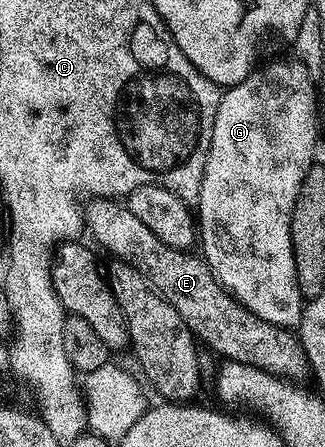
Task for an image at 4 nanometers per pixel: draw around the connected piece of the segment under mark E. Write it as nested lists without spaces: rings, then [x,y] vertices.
[[[90,199],[84,205],[84,225],[100,244],[104,245],[110,252],[114,253],[119,260],[125,261],[144,275],[148,284],[161,295],[165,301],[172,303],[184,319],[184,323],[194,333],[195,338],[203,346],[207,345],[214,353],[219,353],[219,358],[244,363],[252,367],[260,367],[270,373],[281,374],[286,377],[294,377],[296,373],[303,373],[307,370],[306,356],[302,350],[302,344],[299,343],[297,336],[289,329],[281,329],[278,325],[268,323],[260,319],[252,311],[248,311],[232,294],[222,288],[222,284],[212,275],[212,271],[206,266],[205,260],[201,256],[195,255],[190,251],[183,251],[176,247],[168,247],[132,211],[122,203],[114,199]]]

